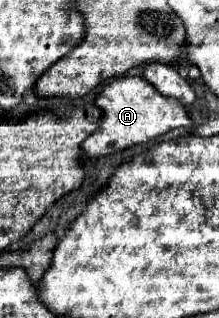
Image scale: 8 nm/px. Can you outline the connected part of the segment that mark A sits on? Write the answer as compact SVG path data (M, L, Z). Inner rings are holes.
M120 76L112 80L96 98L96 106L102 110L100 126L82 142L82 156L88 158L108 156L158 138L172 128L190 128L194 124L186 114L186 108L176 98L162 96L150 82L140 76Z

